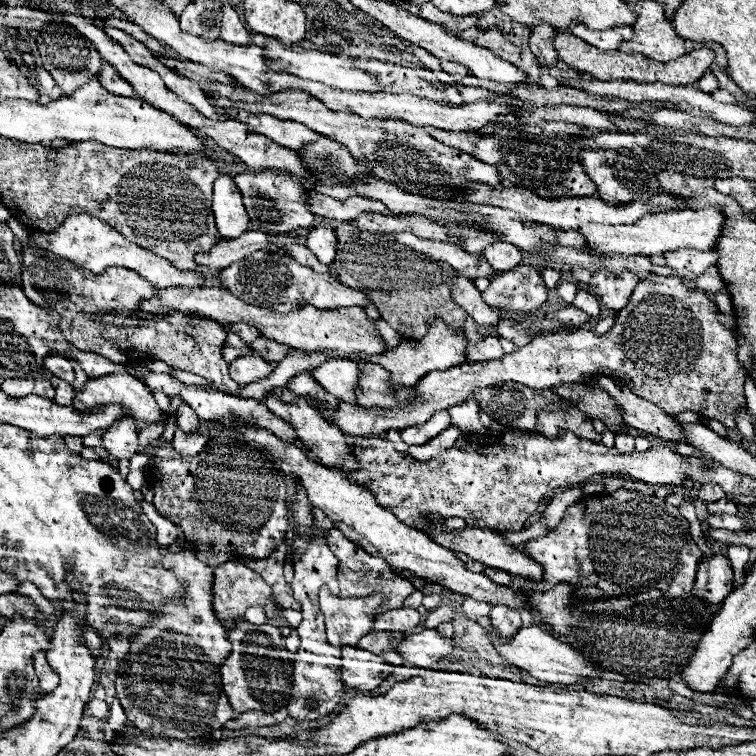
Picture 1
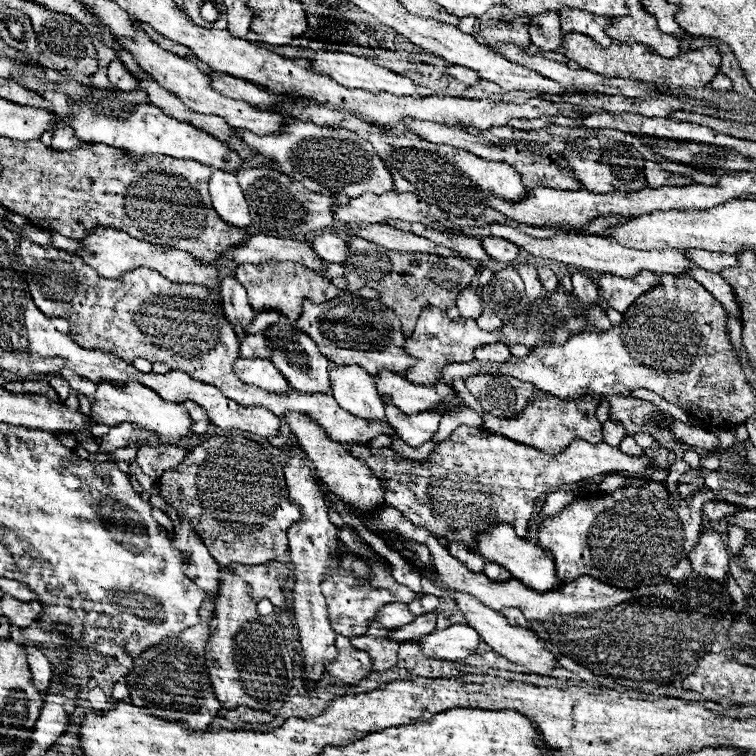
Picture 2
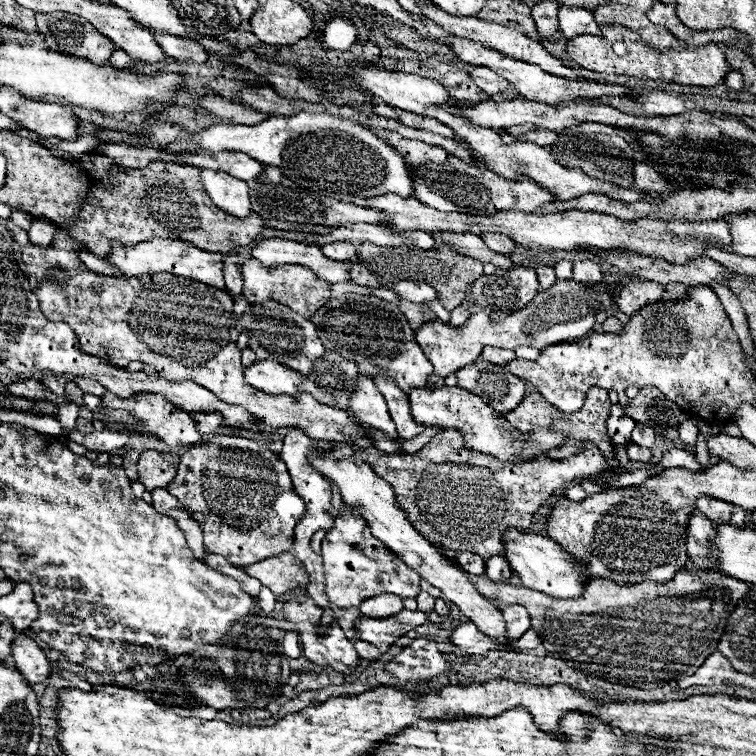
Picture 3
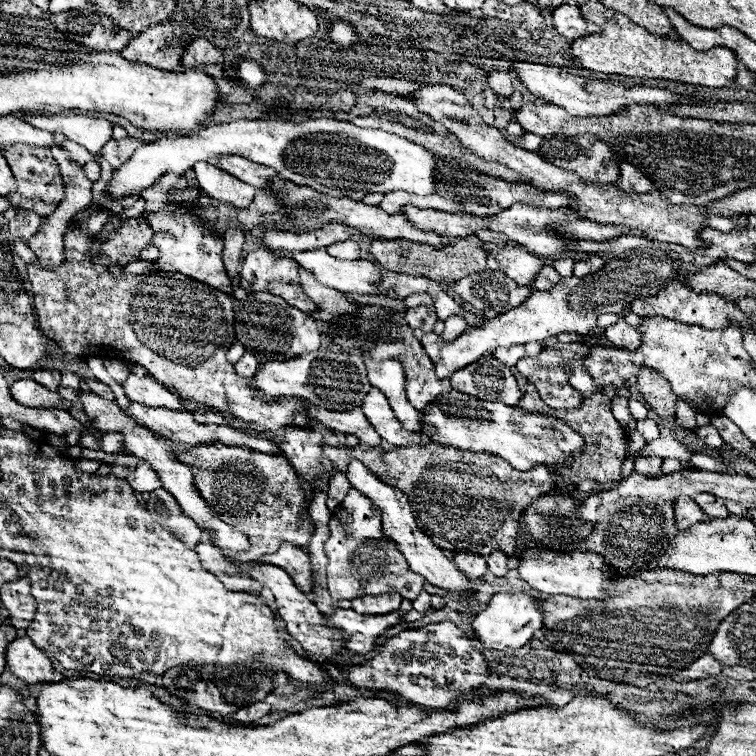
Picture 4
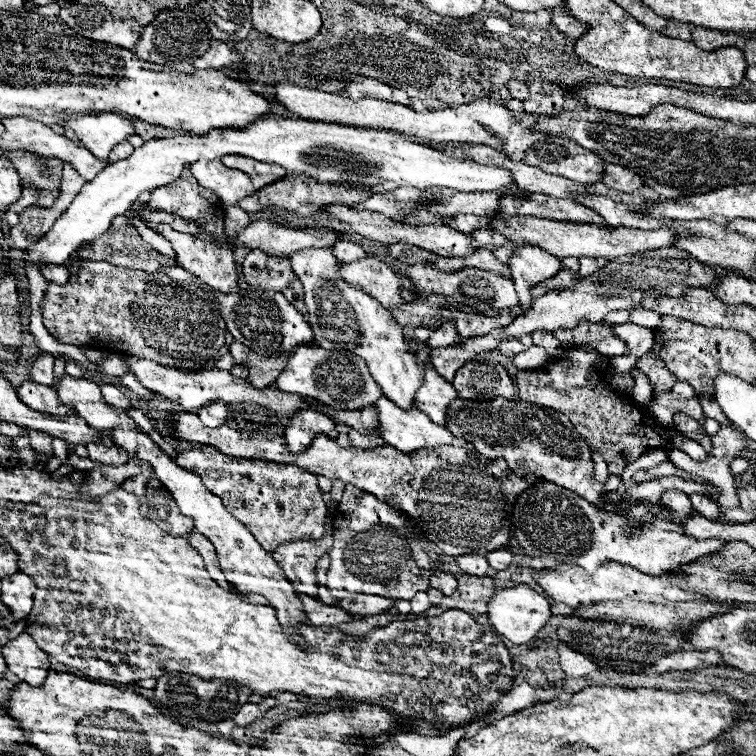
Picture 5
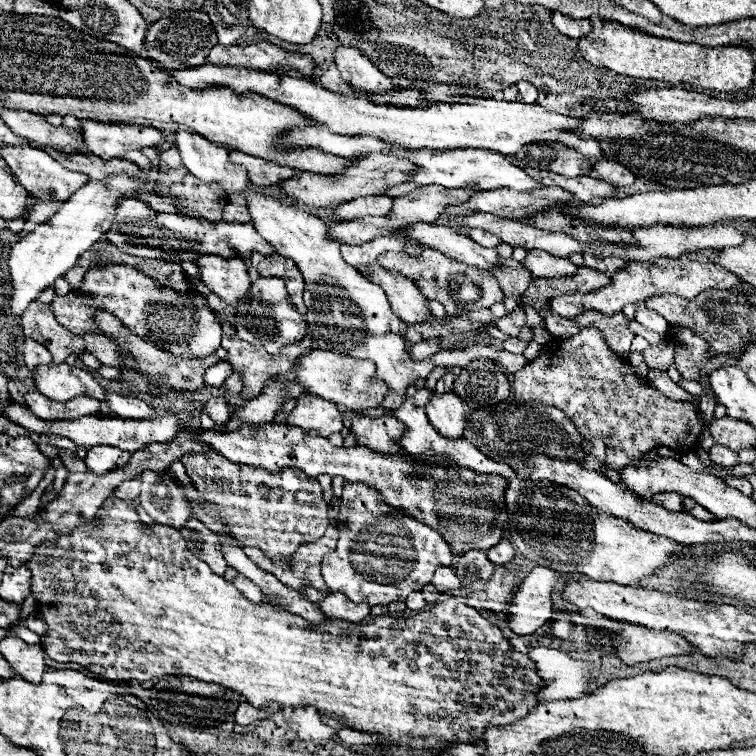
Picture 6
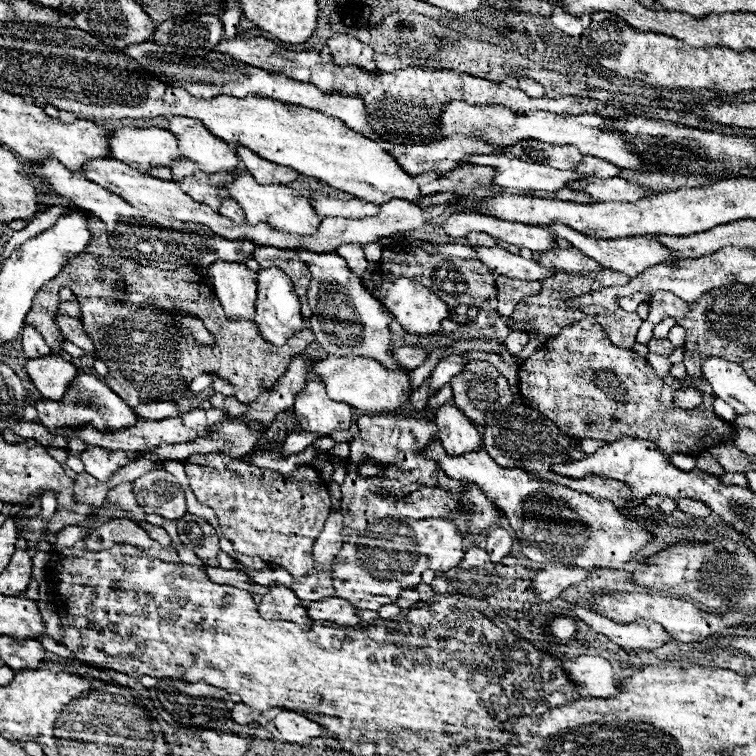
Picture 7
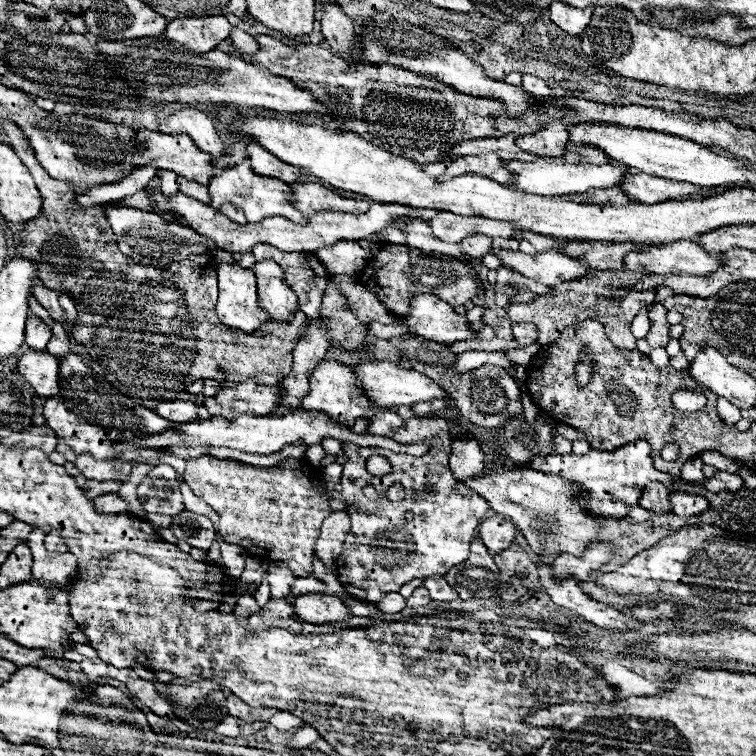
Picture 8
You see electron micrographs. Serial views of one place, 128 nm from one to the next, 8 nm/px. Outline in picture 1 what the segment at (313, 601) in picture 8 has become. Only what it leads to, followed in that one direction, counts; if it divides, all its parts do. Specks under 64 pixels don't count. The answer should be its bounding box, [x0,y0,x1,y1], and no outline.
[372,608,422,632]

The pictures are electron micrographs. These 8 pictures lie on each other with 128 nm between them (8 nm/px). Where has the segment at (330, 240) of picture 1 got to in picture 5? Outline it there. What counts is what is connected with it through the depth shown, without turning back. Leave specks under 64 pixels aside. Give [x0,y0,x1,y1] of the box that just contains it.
[332,240,368,262]

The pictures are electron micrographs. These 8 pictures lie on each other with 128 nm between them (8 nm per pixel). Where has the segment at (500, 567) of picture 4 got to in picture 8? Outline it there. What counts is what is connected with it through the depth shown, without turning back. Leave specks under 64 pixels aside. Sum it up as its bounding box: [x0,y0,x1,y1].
[478,516,516,556]

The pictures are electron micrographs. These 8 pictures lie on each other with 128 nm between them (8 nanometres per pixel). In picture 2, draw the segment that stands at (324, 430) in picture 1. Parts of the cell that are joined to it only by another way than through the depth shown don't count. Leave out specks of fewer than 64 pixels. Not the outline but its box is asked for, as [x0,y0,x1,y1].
[282,412,384,514]

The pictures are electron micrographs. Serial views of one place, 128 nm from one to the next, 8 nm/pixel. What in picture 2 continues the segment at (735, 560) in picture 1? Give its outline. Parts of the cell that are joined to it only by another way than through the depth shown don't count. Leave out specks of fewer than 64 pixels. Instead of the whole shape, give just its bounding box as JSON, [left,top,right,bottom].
[728,526,746,556]

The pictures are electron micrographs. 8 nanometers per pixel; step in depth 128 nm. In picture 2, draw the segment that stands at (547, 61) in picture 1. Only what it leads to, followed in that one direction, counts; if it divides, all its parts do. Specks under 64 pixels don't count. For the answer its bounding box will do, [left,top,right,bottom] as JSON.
[530,14,562,52]

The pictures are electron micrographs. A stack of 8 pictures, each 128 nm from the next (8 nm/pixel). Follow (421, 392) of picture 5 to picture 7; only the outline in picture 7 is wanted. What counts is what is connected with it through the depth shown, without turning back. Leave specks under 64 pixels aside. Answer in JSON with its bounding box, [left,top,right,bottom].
[434,402,480,456]

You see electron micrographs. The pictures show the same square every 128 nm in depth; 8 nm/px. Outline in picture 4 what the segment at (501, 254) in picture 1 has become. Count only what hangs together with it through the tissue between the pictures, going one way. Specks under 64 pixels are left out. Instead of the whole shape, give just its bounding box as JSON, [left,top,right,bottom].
[474,230,508,248]

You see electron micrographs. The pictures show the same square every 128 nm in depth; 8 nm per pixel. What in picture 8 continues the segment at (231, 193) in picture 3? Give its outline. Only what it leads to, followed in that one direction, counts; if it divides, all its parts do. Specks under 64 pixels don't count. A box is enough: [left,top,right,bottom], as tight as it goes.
[158,108,226,160]

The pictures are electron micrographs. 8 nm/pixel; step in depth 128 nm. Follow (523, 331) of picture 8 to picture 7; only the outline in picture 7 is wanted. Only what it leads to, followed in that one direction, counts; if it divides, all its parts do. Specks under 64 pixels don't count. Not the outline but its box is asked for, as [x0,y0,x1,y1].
[504,332,530,354]

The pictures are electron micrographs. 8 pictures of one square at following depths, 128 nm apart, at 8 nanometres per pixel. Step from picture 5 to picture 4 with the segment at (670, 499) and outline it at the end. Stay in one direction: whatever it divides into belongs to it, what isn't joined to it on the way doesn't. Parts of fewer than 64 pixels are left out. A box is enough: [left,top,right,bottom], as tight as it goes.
[676,498,704,532]

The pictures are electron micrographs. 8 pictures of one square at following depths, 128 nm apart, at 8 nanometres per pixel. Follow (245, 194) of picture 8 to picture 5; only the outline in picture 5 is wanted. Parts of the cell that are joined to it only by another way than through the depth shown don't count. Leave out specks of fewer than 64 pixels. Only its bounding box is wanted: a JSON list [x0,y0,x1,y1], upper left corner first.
[290,246,552,410]

